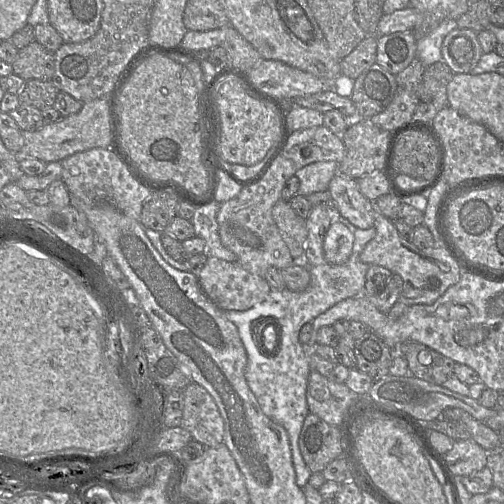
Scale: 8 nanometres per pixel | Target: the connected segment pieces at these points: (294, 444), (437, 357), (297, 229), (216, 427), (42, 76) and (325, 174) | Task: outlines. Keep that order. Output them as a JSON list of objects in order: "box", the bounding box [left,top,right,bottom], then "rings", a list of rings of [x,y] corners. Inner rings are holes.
[{"box":[224,214,376,488],"rings":[[[340,214],[334,221],[344,224],[355,238],[351,255],[344,264],[332,265],[326,262],[322,265],[307,266],[310,282],[303,291],[295,292],[287,288],[280,291],[271,290],[263,302],[248,310],[224,311],[226,319],[236,326],[244,346],[247,355],[245,379],[251,392],[263,413],[287,431],[296,483],[301,488],[308,484],[312,473],[305,464],[298,445],[303,422],[309,413],[306,389],[310,374],[308,357],[298,339],[299,331],[304,324],[312,322],[340,301],[364,294],[366,273],[370,265],[360,260],[360,253],[376,235],[374,227],[359,229]]]},{"box":[393,342,456,385],"rings":[[[405,342],[393,349],[404,356],[410,374],[416,378],[443,385],[454,375],[453,368],[456,362],[421,343]]]},{"box":[272,199,307,263],"rings":[[[281,199],[273,206],[272,216],[295,263],[301,261],[307,238],[306,219],[297,215],[289,201]]]},{"box":[181,382,224,448],"rings":[[[191,382],[183,390],[181,427],[206,448],[223,444],[224,421],[211,395]]]},{"box":[12,40,55,81],"rings":[[[34,40],[19,49],[12,63],[12,69],[15,75],[25,81],[31,79],[51,81],[55,71],[55,52]]]},{"box":[295,161,338,196],"rings":[[[321,161],[296,170],[295,176],[300,181],[298,194],[308,196],[328,190],[330,181],[338,173],[338,164],[334,161]]]}]

